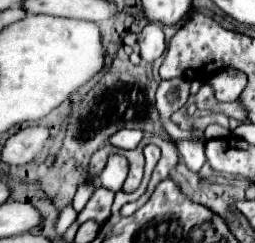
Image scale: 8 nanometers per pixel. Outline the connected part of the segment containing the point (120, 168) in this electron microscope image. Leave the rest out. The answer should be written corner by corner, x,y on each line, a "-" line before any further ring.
117,153
109,155
107,165
105,165
105,169
101,171
101,177
99,177
101,187
117,193
123,187
127,171
129,171
129,161
123,155
117,155

